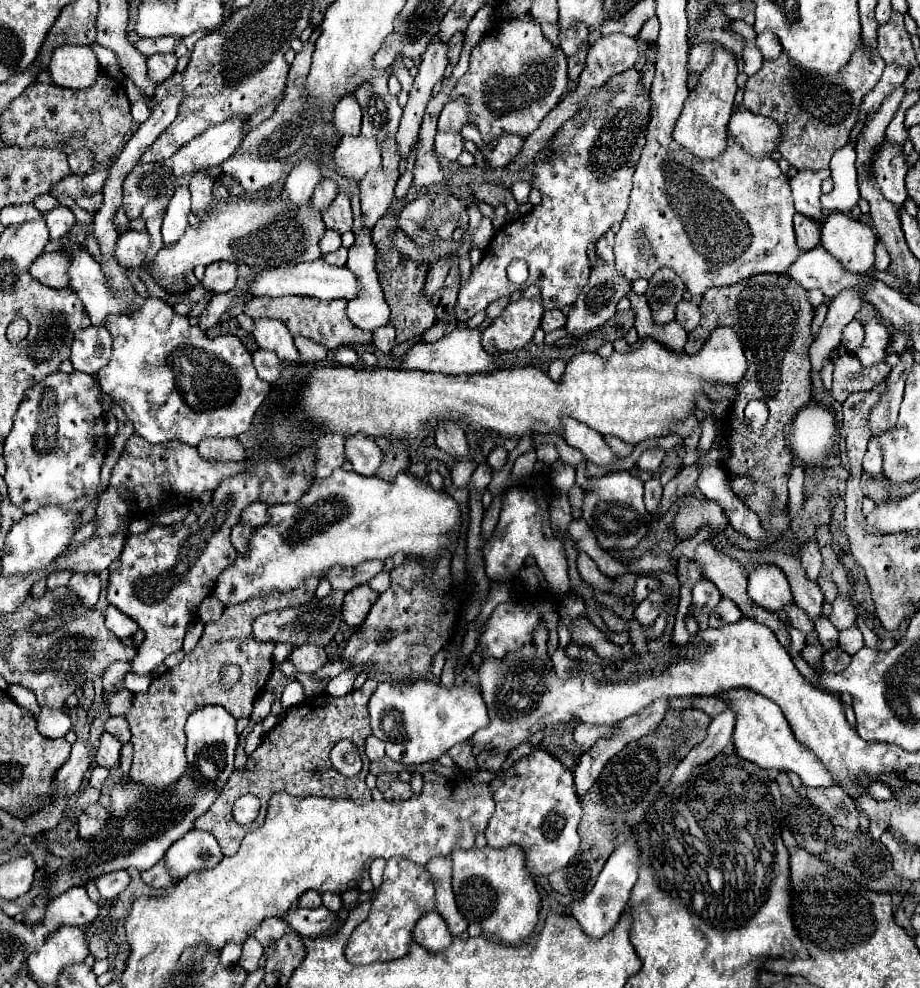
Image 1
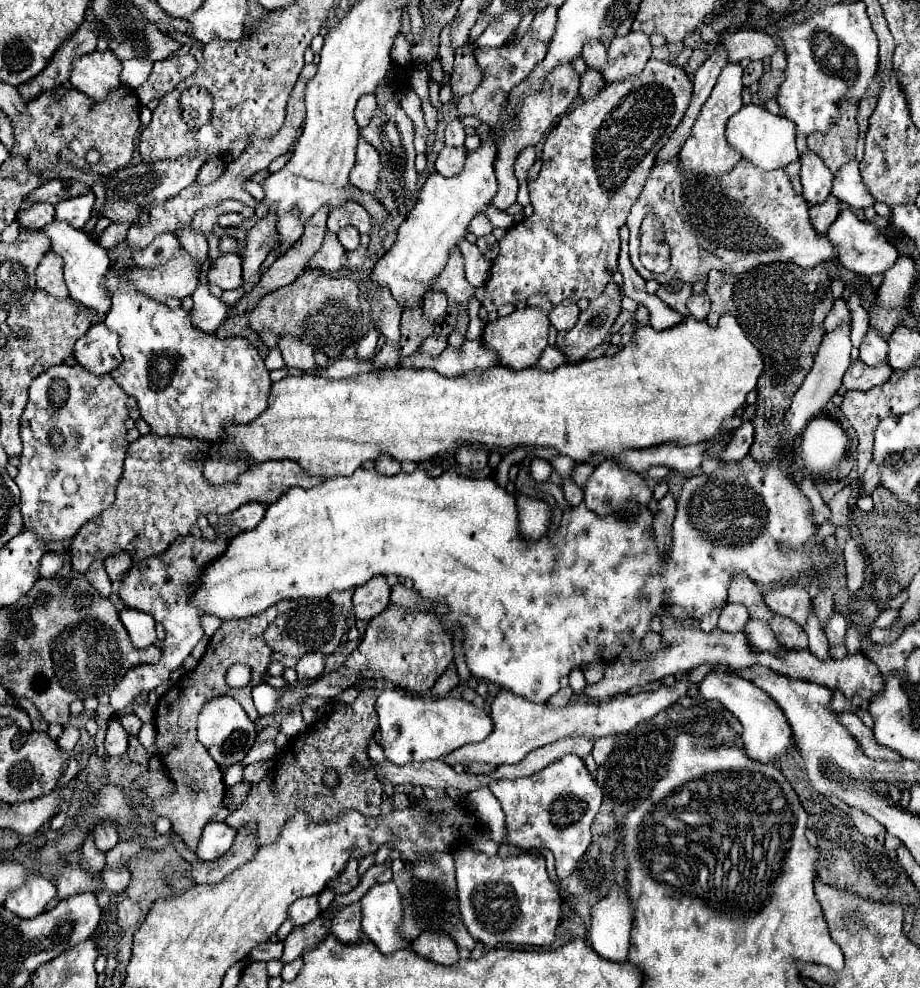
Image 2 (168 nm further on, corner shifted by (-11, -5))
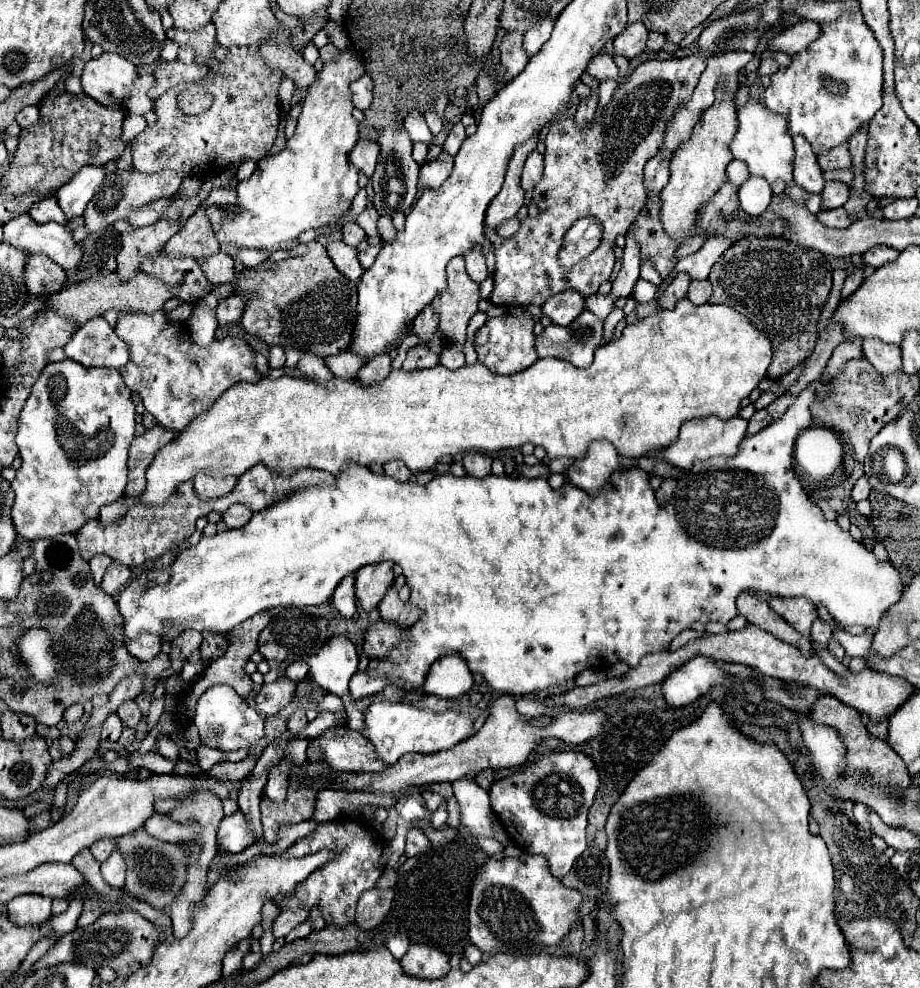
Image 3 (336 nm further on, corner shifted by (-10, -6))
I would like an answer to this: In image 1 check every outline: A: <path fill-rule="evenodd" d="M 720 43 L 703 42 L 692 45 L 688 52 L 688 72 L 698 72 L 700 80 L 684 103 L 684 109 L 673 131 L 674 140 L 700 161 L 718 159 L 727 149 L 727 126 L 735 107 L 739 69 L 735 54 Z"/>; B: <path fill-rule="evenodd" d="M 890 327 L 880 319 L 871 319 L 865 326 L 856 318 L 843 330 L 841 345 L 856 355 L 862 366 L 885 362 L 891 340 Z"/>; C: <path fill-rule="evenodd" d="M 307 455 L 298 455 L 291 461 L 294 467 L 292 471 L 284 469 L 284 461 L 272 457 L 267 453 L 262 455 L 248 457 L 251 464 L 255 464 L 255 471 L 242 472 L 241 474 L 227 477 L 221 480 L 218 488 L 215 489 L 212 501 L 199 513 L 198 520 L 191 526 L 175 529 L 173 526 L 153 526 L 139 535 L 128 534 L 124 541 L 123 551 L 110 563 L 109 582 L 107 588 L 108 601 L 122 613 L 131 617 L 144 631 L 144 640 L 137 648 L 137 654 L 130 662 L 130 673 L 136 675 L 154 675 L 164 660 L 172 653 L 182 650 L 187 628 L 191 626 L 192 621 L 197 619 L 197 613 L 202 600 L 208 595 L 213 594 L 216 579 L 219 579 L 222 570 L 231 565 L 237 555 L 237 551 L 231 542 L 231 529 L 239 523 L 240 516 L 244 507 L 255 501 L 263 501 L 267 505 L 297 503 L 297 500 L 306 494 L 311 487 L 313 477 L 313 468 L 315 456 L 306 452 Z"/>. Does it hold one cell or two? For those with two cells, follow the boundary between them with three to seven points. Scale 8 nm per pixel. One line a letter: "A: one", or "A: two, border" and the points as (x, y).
A: two, border (721, 46), (718, 46), (713, 51), (711, 61), (701, 71), (701, 74)
B: two, border (864, 326), (862, 343), (853, 353)
C: one

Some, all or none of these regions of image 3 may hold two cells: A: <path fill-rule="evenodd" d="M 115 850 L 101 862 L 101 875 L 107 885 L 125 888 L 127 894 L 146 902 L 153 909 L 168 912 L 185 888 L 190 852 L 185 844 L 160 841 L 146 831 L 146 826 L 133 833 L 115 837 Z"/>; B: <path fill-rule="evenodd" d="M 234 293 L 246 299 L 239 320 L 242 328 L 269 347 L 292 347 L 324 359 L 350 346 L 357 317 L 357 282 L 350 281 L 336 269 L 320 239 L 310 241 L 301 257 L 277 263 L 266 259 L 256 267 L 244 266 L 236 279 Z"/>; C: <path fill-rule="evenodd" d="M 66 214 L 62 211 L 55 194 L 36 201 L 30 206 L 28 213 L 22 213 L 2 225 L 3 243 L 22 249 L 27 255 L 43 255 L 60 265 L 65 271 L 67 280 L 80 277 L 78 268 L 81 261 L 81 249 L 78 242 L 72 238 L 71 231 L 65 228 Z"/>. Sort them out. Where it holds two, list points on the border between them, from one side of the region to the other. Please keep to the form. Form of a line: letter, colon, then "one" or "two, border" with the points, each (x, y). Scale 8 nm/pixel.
A: two, border (115, 850), (121, 855), (126, 865), (125, 887)
B: one
C: two, border (28, 213), (35, 222), (44, 223), (53, 220), (64, 225)

